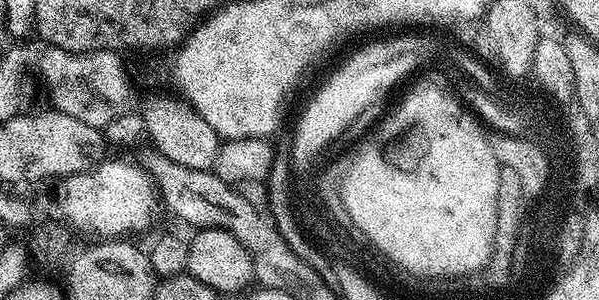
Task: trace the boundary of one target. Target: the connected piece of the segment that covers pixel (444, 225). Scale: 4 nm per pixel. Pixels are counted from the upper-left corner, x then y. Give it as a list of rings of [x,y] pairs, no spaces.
[[[437,85],[411,92],[378,125],[377,135],[358,149],[357,156],[343,171],[349,176],[345,203],[349,203],[353,219],[385,251],[390,251],[393,259],[413,267],[413,271],[469,271],[469,267],[477,267],[491,257],[499,230],[497,198],[501,195],[501,171],[497,168],[497,155],[474,112],[464,111],[460,101],[448,93]]]

